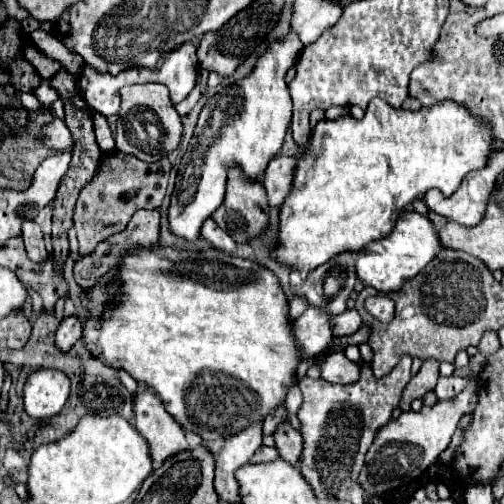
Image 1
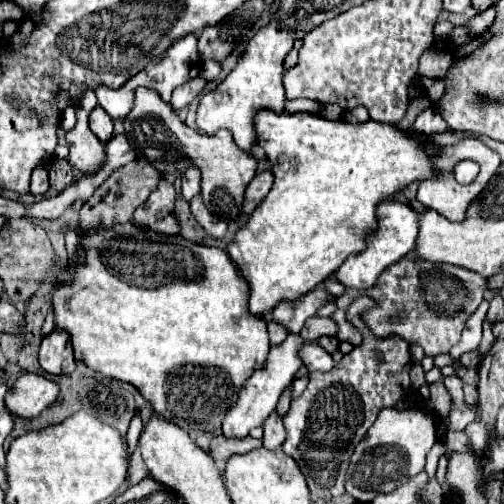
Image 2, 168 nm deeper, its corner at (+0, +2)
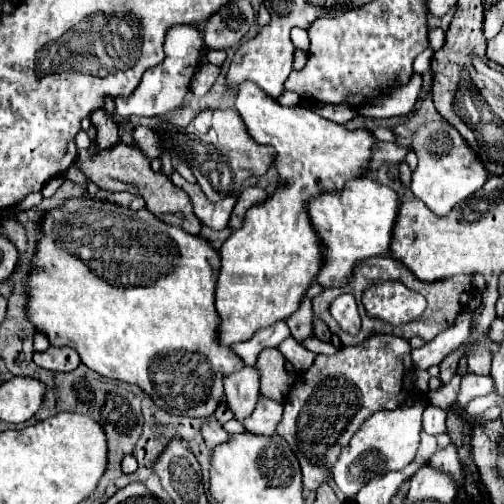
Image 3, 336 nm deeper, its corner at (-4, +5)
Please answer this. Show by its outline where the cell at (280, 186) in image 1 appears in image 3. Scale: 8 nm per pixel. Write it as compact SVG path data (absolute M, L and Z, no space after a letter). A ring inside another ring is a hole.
M248 187L248 189L244 189L244 191L240 193L236 205L234 205L234 211L232 211L232 217L230 217L230 227L232 227L232 229L242 227L244 217L246 217L246 211L248 211L252 205L256 205L256 203L266 201L266 197L268 197L268 193L266 193L266 189L262 189L262 187Z

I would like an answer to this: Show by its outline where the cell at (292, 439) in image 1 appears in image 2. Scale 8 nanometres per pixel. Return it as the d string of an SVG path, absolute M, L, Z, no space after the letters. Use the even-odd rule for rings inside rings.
M272 412L268 420L264 420L262 424L262 444L264 448L268 450L276 450L282 446L284 438L286 438L286 430L284 430L284 424L282 424L282 418L278 416L278 412Z

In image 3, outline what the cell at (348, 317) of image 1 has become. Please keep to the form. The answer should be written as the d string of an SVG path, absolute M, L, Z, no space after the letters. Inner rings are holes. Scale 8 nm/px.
M304 297L302 305L298 309L298 313L290 315L290 319L286 319L286 323L290 325L292 337L296 337L298 341L304 341L308 337L314 337L314 311L312 311L312 299Z

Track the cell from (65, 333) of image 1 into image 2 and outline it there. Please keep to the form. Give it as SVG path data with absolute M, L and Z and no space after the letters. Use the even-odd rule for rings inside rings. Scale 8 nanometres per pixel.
M54 330L40 344L40 366L48 374L70 374L76 368L76 360L70 348L70 338L64 330Z

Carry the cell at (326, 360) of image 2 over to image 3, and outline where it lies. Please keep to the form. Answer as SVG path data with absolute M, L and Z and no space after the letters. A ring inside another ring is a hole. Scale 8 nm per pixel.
M288 337L286 341L282 341L282 345L278 345L280 353L286 357L286 361L290 361L296 369L296 373L306 373L306 369L310 369L310 365L316 359L316 353L308 351L300 341L296 341L294 337Z

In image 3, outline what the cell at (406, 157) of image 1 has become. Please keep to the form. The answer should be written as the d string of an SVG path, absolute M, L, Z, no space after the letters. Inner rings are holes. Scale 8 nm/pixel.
M242 83L236 95L236 109L248 129L248 133L260 143L274 147L274 167L278 171L278 187L276 191L260 205L254 205L246 213L246 221L240 229L236 229L220 247L222 267L216 287L216 309L222 319L220 323L220 341L224 345L234 345L240 341L250 339L258 329L272 325L274 321L290 317L294 311L300 309L300 301L306 295L306 289L314 283L318 271L322 269L322 255L326 251L318 231L314 229L308 203L310 199L322 193L336 193L342 191L344 185L352 179L360 179L366 175L370 165L370 157L374 153L374 145L378 139L370 129L356 129L350 131L344 125L328 121L308 107L282 107L276 99L266 95L254 83Z

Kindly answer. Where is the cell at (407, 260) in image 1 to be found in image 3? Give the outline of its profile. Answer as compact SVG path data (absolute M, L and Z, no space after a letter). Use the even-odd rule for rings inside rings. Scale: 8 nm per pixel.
M362 177L358 181L350 181L342 193L326 193L316 197L308 209L314 227L318 227L318 233L326 243L326 261L316 281L324 287L344 287L352 279L354 267L360 261L388 255L394 223L400 209L400 197L386 185L380 185L370 177Z

